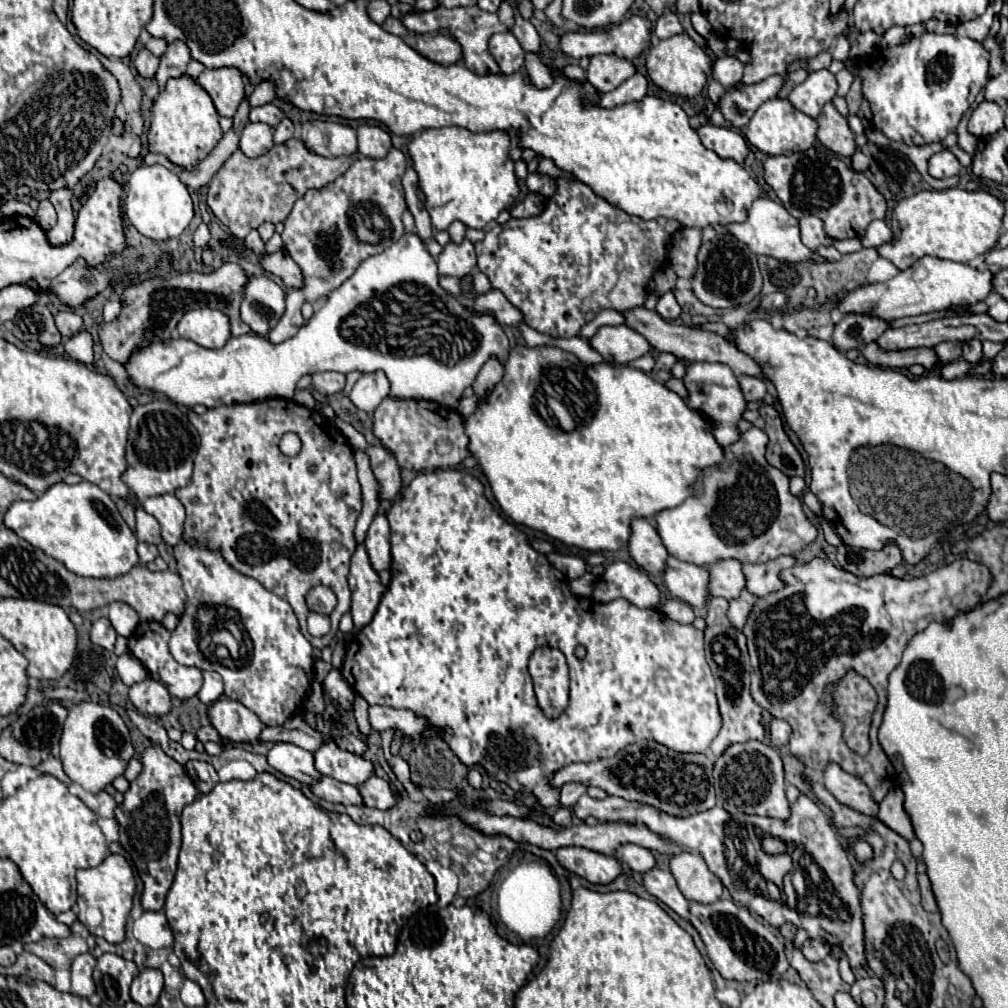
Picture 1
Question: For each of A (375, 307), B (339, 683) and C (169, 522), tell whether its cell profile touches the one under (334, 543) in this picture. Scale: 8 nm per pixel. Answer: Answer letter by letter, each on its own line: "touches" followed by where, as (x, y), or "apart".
A: touches (249, 402)
B: apart
C: touches (184, 510)

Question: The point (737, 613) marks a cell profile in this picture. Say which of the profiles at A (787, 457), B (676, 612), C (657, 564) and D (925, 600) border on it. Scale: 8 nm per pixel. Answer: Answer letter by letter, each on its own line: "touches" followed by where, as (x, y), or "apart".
A: apart
B: apart
C: apart
D: touches (748, 614)

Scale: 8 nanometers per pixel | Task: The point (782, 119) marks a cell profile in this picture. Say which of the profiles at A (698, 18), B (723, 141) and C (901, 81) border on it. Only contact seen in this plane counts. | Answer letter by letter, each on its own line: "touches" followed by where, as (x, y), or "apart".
A: apart
B: touches (744, 137)
C: apart

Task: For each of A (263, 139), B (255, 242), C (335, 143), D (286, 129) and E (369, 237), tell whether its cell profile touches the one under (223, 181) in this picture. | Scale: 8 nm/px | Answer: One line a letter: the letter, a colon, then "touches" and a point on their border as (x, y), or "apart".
A: touches (255, 156)
B: touches (250, 230)
C: touches (320, 155)
D: touches (285, 140)
E: touches (318, 187)

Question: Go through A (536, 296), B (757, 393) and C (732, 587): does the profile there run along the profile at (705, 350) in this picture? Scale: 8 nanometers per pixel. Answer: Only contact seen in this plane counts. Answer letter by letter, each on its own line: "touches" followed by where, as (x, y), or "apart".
A: touches (632, 308)
B: touches (751, 375)
C: apart

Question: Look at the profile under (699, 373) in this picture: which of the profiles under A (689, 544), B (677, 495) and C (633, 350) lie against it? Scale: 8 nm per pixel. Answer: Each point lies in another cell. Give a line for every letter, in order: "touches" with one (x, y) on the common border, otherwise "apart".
A: touches (732, 442)
B: touches (697, 411)
C: apart

